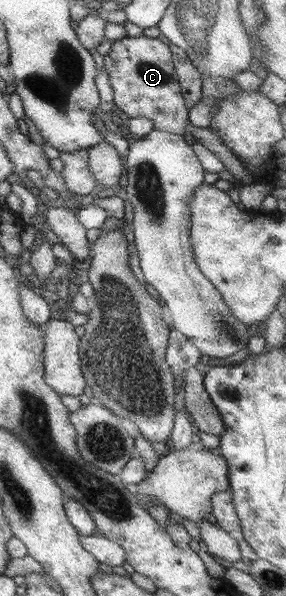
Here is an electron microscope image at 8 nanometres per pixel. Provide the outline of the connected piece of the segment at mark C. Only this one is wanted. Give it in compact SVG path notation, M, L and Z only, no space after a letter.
M145 35L139 37L124 37L112 43L110 52L103 58L110 84L113 88L114 104L131 119L146 117L154 123L156 130L168 130L174 134L186 134L198 140L214 152L224 163L228 172L238 178L240 184L254 185L259 178L252 176L240 164L234 153L222 142L220 136L208 129L198 128L188 119L189 108L182 95L182 89L172 64L173 56L170 47L158 37Z

